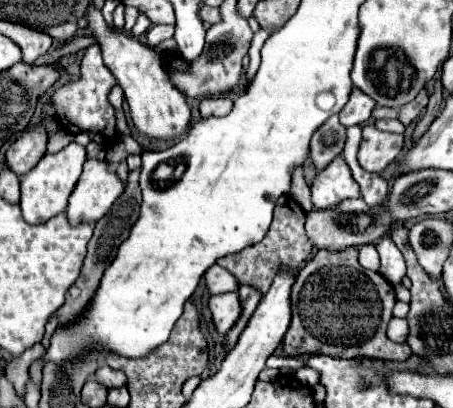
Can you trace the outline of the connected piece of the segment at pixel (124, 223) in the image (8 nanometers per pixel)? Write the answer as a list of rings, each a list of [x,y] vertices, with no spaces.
[[[140,170],[130,172],[124,194],[112,204],[110,212],[108,212],[106,216],[102,216],[102,218],[96,222],[94,234],[92,234],[90,244],[88,244],[88,254],[86,254],[86,260],[84,260],[82,272],[80,272],[78,280],[72,284],[72,288],[68,290],[68,294],[66,294],[66,302],[58,308],[58,320],[60,320],[60,324],[72,318],[70,312],[82,312],[82,310],[86,308],[86,304],[90,302],[90,298],[94,296],[94,292],[96,292],[96,288],[98,288],[98,282],[100,282],[100,278],[102,278],[104,268],[112,262],[112,258],[116,256],[118,244],[120,244],[122,240],[126,240],[126,236],[128,236],[132,224],[136,222],[136,218],[138,218],[138,210],[140,210],[140,202],[142,202],[140,186],[138,186],[138,172],[140,172]]]

